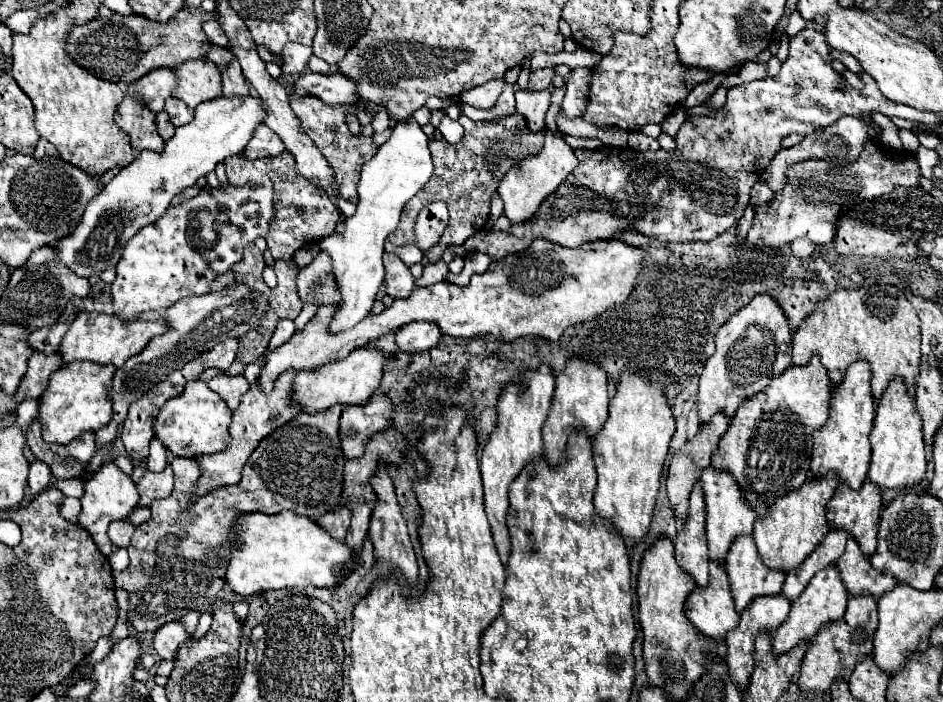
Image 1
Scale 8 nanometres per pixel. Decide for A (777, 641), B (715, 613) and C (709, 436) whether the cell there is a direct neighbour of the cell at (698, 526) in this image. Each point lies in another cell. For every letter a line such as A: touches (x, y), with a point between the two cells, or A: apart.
A: apart
B: touches (708, 578)
C: touches (689, 505)

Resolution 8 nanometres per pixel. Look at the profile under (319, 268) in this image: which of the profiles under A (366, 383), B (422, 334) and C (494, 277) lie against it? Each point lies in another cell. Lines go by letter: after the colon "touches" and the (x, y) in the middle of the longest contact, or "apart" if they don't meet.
A: apart
B: apart
C: touches (327, 305)

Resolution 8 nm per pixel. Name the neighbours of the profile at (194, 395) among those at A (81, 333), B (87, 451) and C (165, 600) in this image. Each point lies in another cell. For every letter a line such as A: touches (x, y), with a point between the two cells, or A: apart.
A: apart
B: apart
C: touches (186, 456)

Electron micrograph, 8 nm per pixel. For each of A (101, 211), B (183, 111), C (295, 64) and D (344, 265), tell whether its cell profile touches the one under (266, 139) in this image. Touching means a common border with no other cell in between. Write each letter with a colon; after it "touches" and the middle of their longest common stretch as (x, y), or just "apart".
A: touches (252, 135)
B: apart
C: apart
D: apart

